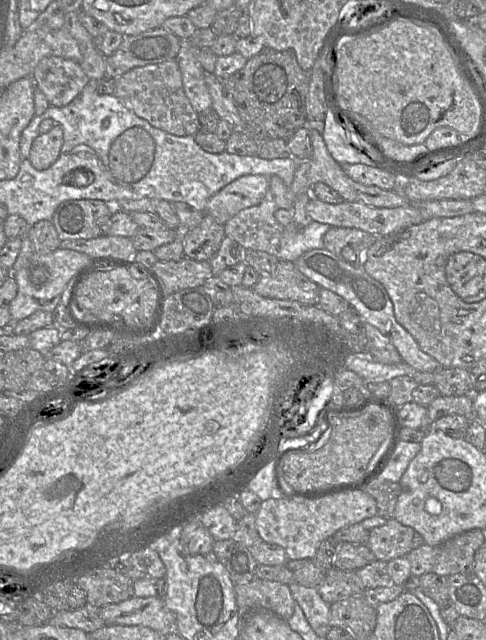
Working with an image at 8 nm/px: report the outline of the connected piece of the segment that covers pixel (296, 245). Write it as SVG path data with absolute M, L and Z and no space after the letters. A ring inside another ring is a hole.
M292 221L284 227L284 232L280 240L279 249L276 257L279 261L295 262L302 254L307 251L314 249L324 249L323 238L325 233L330 228L331 227L328 224L314 221L312 221L308 226L304 228L300 228L294 223L294 221Z

